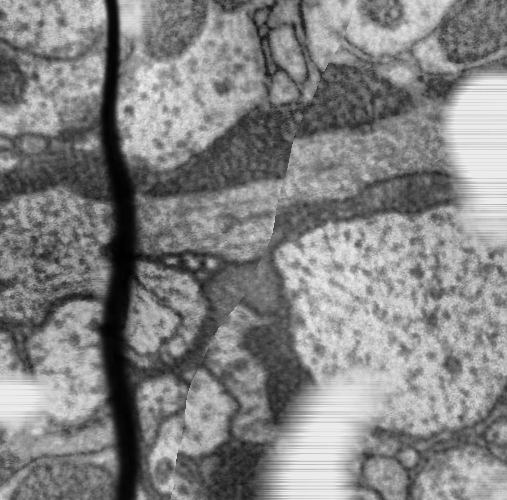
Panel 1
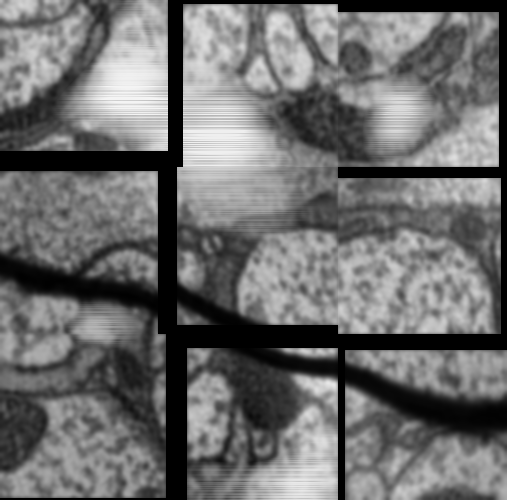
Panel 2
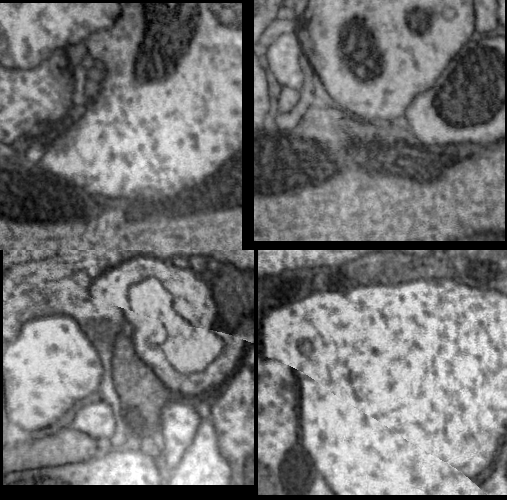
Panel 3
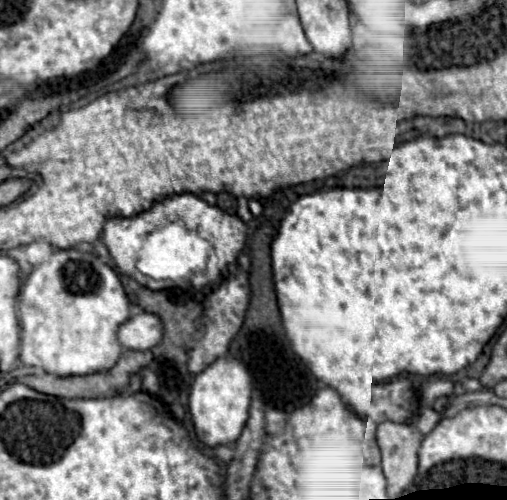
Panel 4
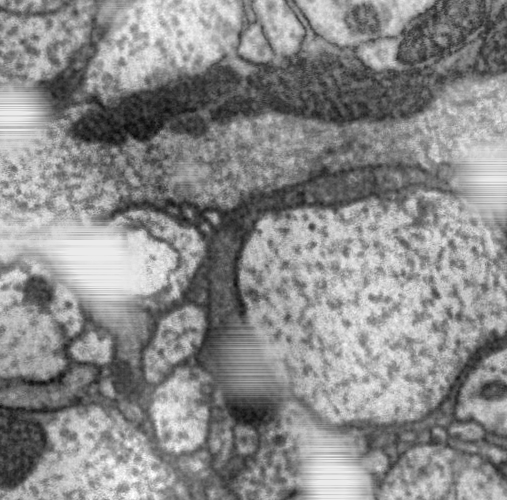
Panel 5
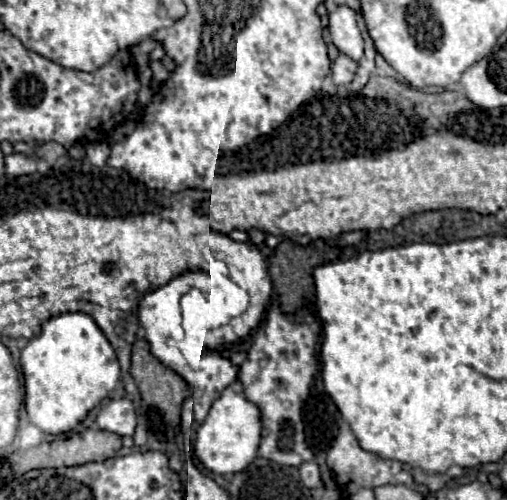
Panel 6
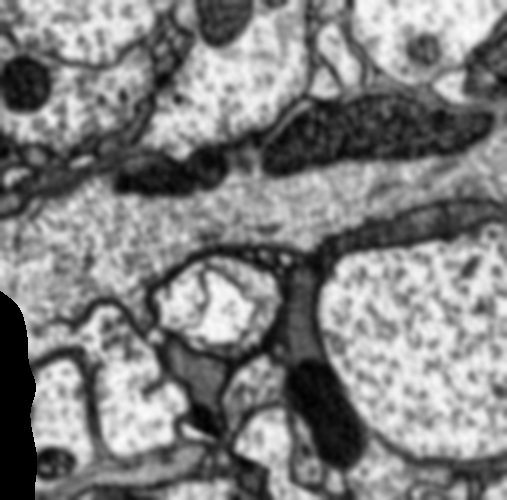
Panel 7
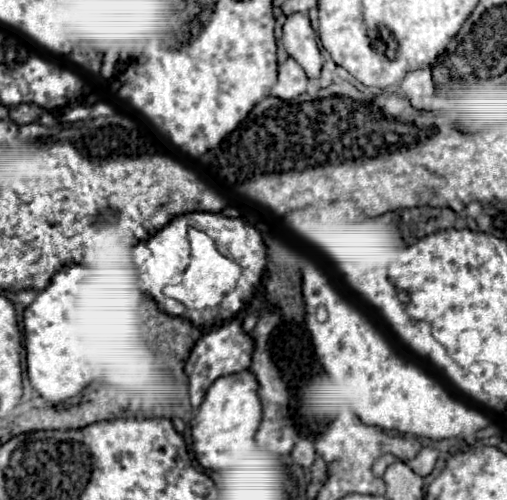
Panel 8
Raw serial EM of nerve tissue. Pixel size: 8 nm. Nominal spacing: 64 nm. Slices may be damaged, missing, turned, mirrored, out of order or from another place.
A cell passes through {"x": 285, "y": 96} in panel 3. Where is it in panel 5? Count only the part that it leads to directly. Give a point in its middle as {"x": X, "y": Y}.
{"x": 254, "y": 47}

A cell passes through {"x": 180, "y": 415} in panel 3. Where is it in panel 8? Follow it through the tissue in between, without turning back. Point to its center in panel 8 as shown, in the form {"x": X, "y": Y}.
{"x": 223, "y": 351}

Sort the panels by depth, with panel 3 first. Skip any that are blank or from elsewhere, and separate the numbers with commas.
3, 6, 1, 8, 7, 5, 2, 4

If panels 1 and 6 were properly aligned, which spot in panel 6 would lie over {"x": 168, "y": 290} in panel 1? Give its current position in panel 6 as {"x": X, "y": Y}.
{"x": 236, "y": 266}

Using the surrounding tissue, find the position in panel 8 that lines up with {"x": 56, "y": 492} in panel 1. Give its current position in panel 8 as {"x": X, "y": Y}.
{"x": 43, "y": 467}

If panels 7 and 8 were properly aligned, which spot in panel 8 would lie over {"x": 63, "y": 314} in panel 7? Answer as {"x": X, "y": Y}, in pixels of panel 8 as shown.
{"x": 34, "y": 277}

